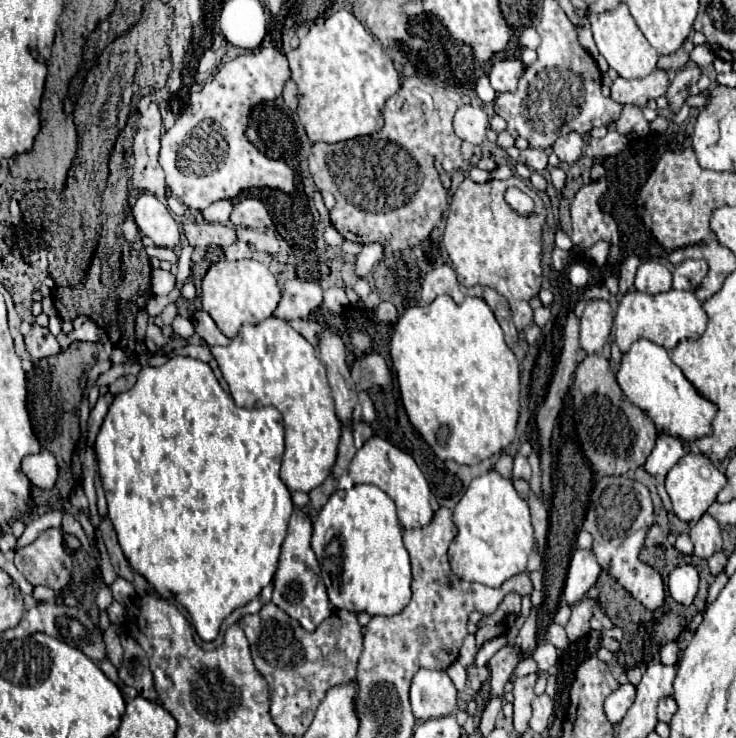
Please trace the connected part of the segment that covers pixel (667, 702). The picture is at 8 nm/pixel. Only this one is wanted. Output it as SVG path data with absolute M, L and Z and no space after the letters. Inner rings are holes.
M665 696L665 698L659 700L657 710L659 710L659 720L661 722L669 722L671 716L675 714L675 710L677 710L677 704L675 704L675 700L671 696Z

